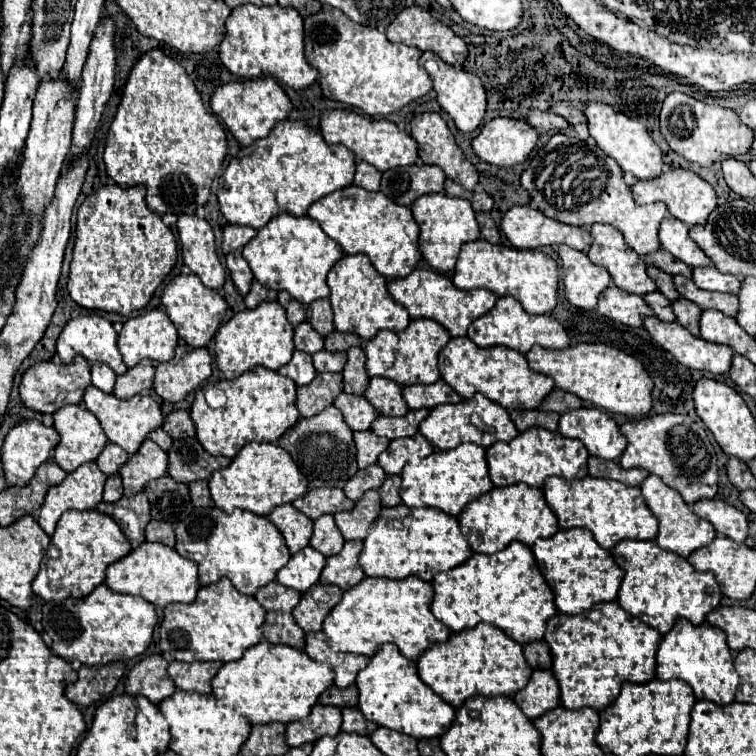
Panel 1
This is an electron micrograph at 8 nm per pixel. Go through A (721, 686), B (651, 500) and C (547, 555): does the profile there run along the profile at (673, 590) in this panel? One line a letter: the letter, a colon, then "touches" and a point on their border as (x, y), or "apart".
A: touches (687, 620)
B: touches (669, 550)
C: touches (621, 570)

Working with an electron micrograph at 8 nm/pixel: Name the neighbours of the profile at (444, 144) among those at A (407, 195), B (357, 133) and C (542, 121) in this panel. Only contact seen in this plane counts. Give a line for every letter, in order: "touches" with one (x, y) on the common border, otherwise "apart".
A: touches (436, 165)
B: touches (416, 143)
C: apart

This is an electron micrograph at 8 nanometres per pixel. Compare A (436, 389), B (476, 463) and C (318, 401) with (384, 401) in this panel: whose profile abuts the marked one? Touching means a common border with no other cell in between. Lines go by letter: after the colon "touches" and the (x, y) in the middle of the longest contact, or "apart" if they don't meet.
A: touches (403, 398)
B: apart
C: apart

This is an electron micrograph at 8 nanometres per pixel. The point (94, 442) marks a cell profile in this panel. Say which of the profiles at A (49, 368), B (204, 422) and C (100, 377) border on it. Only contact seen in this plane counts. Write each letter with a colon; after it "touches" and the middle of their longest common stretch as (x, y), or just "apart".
A: touches (65, 406)
B: apart
C: apart

